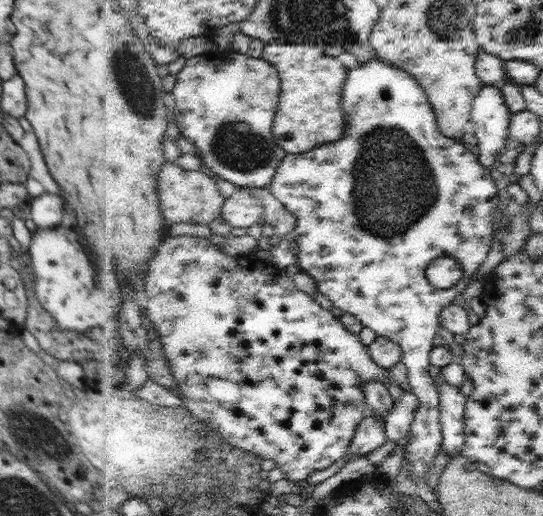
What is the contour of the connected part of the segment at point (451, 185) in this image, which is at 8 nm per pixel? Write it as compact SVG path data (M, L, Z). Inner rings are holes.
M377 56L369 64L359 63L359 67L349 73L349 85L345 87L345 113L349 113L349 133L347 133L349 137L343 137L337 143L321 144L309 152L289 153L283 160L276 179L271 184L271 189L273 194L281 199L289 211L299 219L298 227L292 237L300 248L298 257L301 270L315 279L318 290L330 298L335 307L353 314L364 326L373 328L380 336L390 337L392 341L399 343L404 350L404 362L409 368L411 387L419 394L419 400L421 400L417 421L413 423L410 443L407 447L407 459L413 465L411 477L417 483L419 479L425 480L431 466L435 466L437 454L443 450L445 441L440 389L437 387L435 376L431 375L432 354L436 349L435 337L439 335L442 326L441 315L453 301L461 300L465 291L474 283L473 277L481 271L481 267L485 265L485 261L493 249L496 229L493 220L495 220L497 207L501 205L501 189L499 189L497 181L493 179L491 170L481 162L480 156L472 153L469 147L465 147L463 143L459 143L457 138L449 137L443 133L440 121L437 120L436 109L433 108L433 102L419 78L395 64L388 63ZM441 256L453 256L461 260L465 266L465 278L455 288L438 290L428 279L428 267L431 262Z

